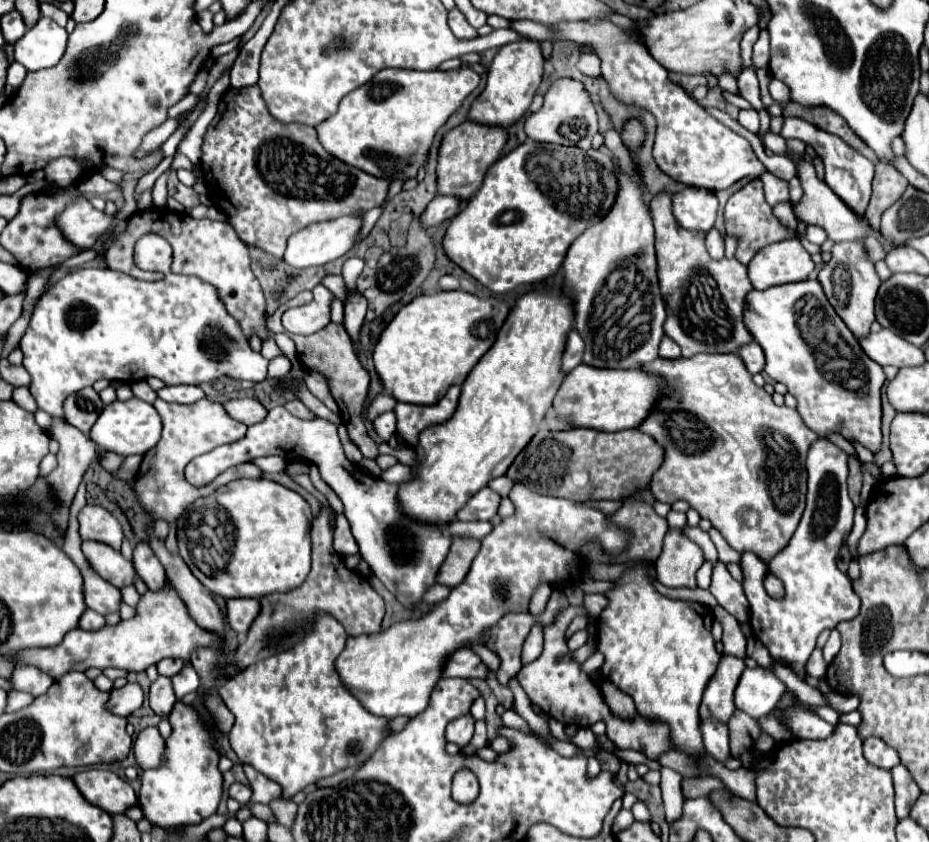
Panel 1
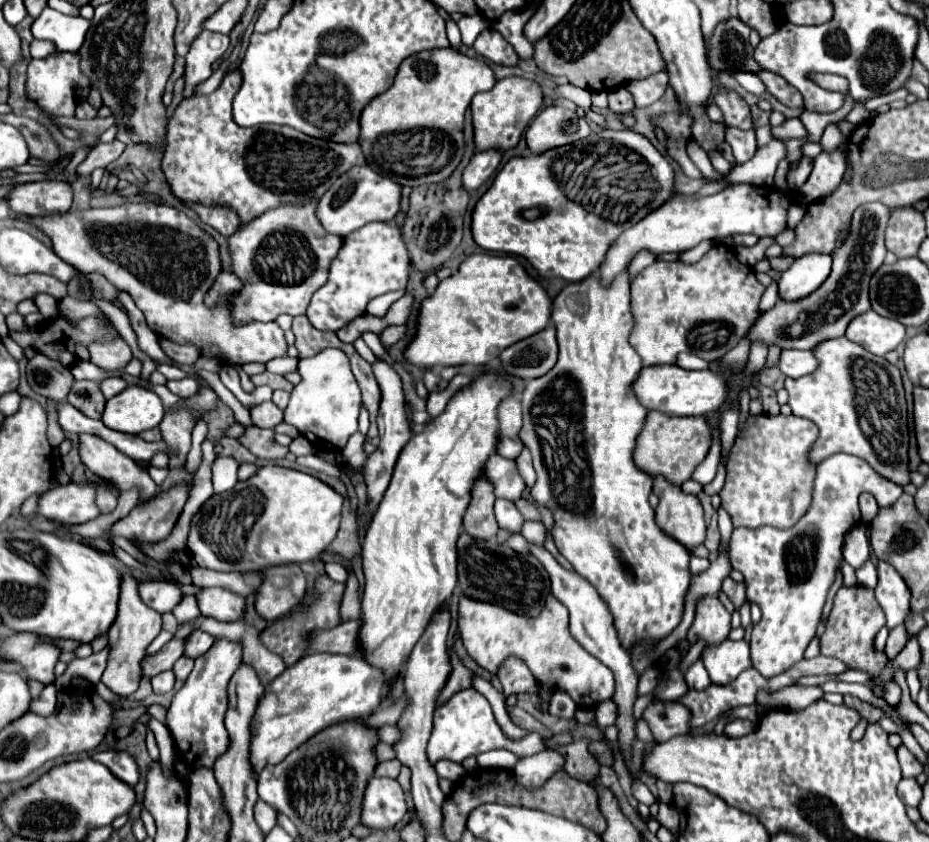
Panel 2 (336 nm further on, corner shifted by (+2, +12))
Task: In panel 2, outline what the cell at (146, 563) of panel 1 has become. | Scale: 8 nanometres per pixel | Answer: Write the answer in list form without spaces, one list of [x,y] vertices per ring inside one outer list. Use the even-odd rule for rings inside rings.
[[[204,587],[196,593],[196,599],[200,613],[218,621],[238,621],[244,611],[244,597],[222,587]]]

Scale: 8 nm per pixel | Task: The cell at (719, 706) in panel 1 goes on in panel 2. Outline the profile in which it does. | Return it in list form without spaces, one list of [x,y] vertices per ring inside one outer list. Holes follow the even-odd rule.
[[[706,597],[698,603],[696,621],[688,631],[688,641],[696,643],[696,639],[702,639],[706,647],[714,647],[728,639],[730,629],[730,613],[724,605],[718,597]]]

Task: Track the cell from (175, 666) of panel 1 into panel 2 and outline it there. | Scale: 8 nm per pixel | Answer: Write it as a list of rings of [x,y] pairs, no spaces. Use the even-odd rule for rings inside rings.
[[[192,631],[188,637],[186,637],[186,643],[184,643],[184,655],[190,657],[190,659],[196,659],[200,655],[204,655],[214,643],[214,637],[204,633],[204,631]]]

